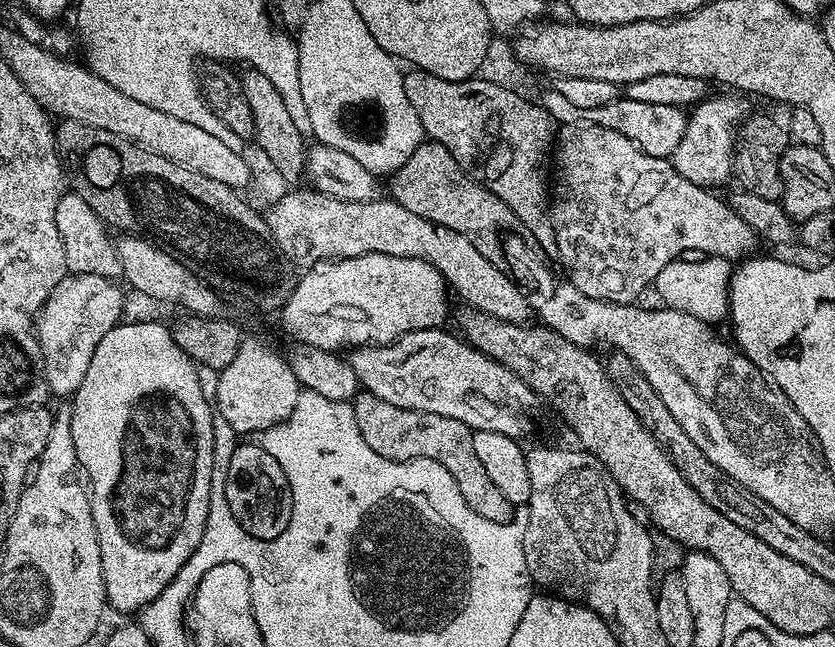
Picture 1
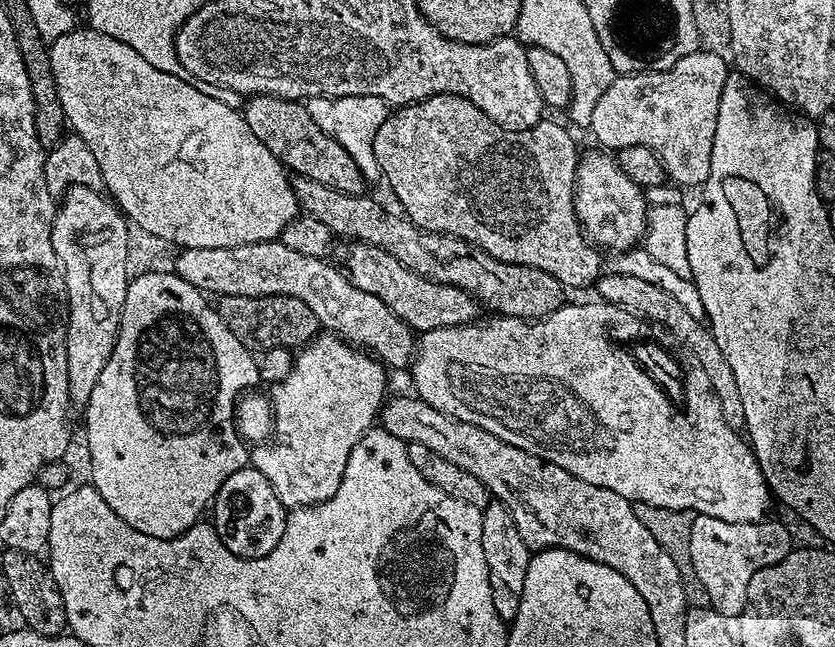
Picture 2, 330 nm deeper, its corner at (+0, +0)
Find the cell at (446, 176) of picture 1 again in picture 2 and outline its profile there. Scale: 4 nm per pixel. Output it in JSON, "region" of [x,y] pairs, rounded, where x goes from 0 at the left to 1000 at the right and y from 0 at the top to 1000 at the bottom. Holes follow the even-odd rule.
{"region":[[[308,145],[291,156],[290,178],[295,195],[299,195],[299,207],[304,207],[304,213],[309,213],[309,219],[314,219],[314,226],[319,226],[319,232],[323,232],[323,238],[328,238],[328,244],[333,244],[333,250],[346,267],[386,281],[386,287],[395,287],[395,294],[405,294],[410,300],[437,301],[438,280],[429,257],[424,257],[424,244],[419,244],[419,238],[414,238],[414,232],[410,232],[410,226],[405,226],[405,219],[400,219],[395,207],[387,204],[376,189],[376,182],[371,182],[368,159]]]}

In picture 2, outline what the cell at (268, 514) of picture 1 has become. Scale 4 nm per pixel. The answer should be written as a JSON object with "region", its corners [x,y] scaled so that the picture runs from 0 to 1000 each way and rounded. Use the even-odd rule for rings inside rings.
{"region":[[[293,720],[290,726],[278,730],[275,739],[266,745],[259,771],[254,774],[251,798],[253,791],[259,824],[266,832],[271,850],[291,866],[323,856],[323,850],[333,844],[333,832],[338,832],[343,787],[338,776],[333,776],[328,751],[319,745],[319,733],[314,733],[308,723]]]}

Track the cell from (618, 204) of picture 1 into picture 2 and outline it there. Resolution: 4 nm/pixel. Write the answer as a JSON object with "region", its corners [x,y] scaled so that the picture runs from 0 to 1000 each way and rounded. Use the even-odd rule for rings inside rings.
{"region":[[[713,232],[693,243],[690,249],[690,298],[687,300],[687,325],[699,354],[701,365],[720,386],[741,393],[751,389],[753,383],[760,383],[770,372],[771,357],[776,352],[776,308],[771,304],[771,292],[765,291],[750,269],[745,269],[745,260],[740,257],[737,240],[723,232]]]}

